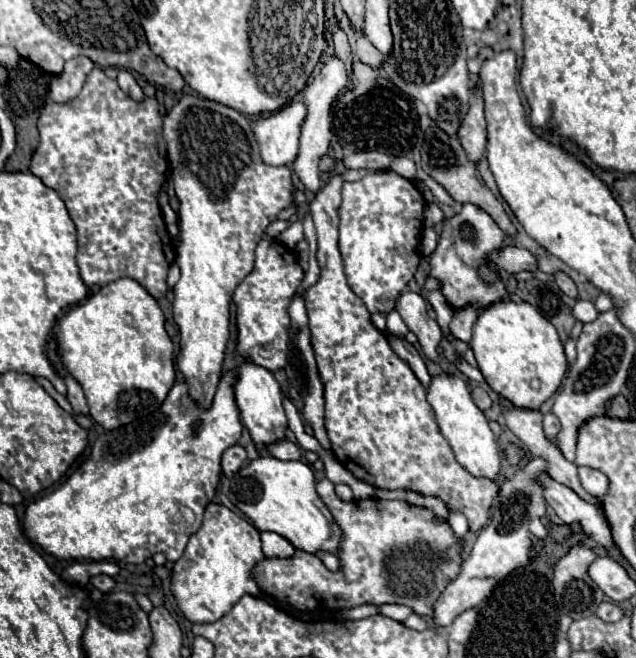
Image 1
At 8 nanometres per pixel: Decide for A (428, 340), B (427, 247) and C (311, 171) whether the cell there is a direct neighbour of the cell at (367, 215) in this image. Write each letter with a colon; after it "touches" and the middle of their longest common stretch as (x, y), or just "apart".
A: touches (397, 298)
B: touches (420, 242)
C: apart

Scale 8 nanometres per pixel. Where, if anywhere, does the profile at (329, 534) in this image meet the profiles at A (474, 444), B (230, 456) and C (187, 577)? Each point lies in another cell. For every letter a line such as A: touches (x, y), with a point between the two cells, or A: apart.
A: apart
B: touches (238, 471)
C: touches (254, 526)

